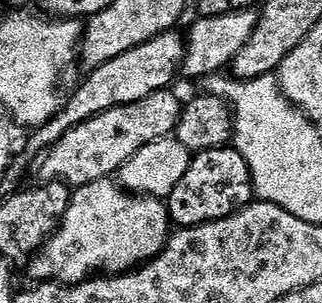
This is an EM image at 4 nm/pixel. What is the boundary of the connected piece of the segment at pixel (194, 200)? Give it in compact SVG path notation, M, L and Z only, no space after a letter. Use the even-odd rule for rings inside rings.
M234 148L207 150L195 155L186 168L186 176L178 180L174 192L166 200L171 225L176 228L201 226L214 220L229 218L254 200L252 177L246 160Z

